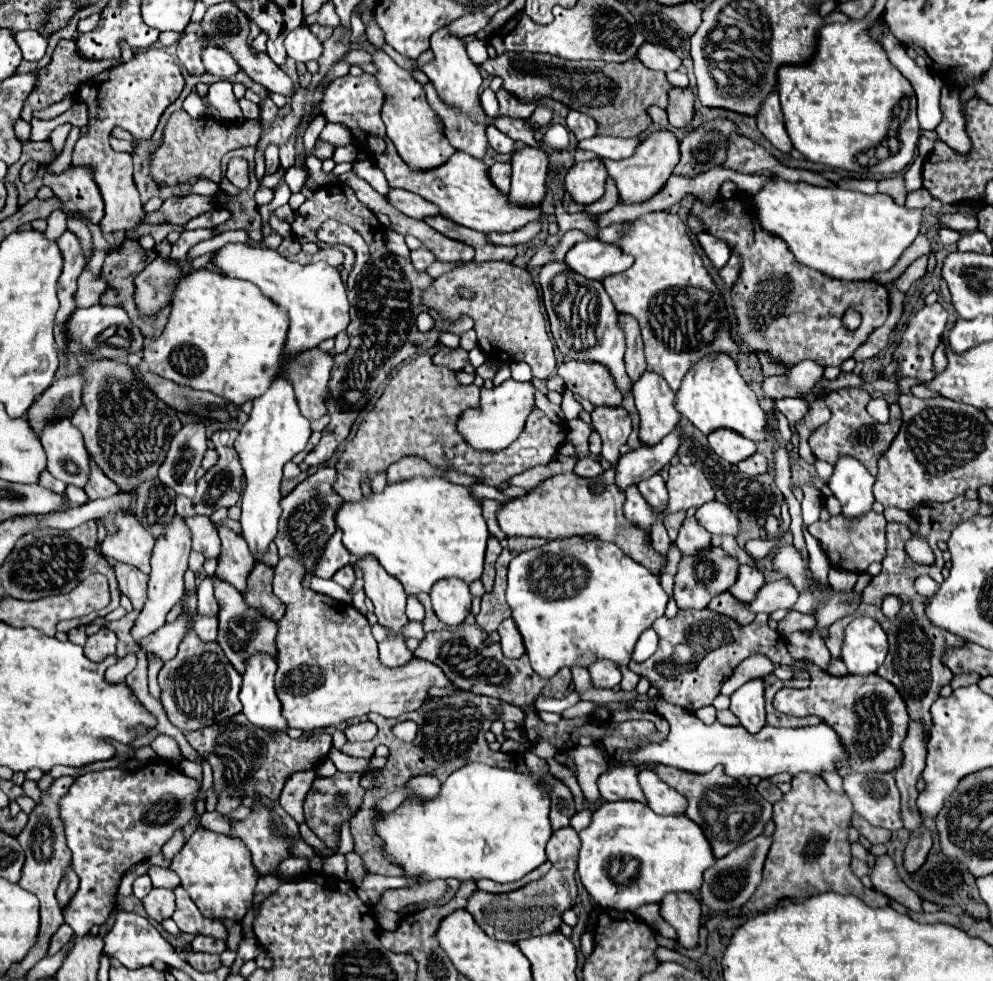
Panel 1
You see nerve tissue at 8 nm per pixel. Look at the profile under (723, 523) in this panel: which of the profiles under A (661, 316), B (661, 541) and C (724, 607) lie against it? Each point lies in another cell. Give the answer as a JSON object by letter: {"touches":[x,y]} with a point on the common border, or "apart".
{"A":"apart","B":"apart","C":"apart"}

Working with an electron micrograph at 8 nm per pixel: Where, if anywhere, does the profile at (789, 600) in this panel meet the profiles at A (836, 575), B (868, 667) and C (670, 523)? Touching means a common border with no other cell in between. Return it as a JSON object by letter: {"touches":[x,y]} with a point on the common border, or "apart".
{"A":"apart","B":"apart","C":"apart"}

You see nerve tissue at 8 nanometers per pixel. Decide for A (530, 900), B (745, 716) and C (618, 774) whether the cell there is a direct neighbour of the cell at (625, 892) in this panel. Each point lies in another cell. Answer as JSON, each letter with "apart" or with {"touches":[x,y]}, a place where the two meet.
{"A":{"touches":[577,852]},"B":"apart","C":{"touches":[626,800]}}

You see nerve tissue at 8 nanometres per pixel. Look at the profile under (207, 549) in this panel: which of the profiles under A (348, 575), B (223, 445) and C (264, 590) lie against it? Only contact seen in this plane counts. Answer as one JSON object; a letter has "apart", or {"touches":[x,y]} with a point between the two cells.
{"A":"apart","B":{"touches":[198,515]},"C":"apart"}

